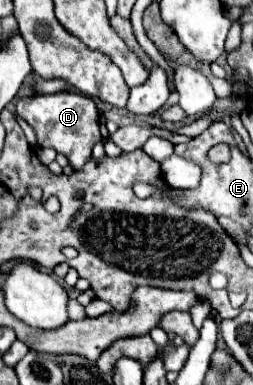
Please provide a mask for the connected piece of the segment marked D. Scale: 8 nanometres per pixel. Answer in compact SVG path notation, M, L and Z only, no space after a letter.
M52 93L20 99L16 105L18 117L22 117L36 133L38 147L52 147L66 155L74 169L82 169L92 155L92 147L102 141L98 125L98 109L88 95L80 93Z

